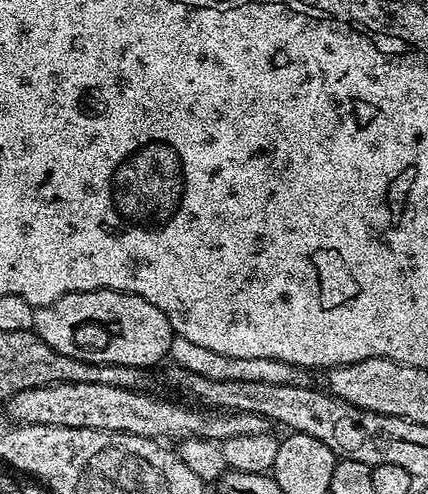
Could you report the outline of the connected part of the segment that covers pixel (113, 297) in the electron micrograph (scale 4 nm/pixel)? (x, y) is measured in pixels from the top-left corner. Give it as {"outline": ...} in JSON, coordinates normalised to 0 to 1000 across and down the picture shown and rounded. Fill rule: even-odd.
{"outline":[[[234,583],[210,591],[147,595],[117,615],[77,626],[75,670],[86,674],[119,709],[215,737],[276,737],[355,747],[395,721],[407,668],[390,636],[371,619],[353,619],[332,599]]]}

